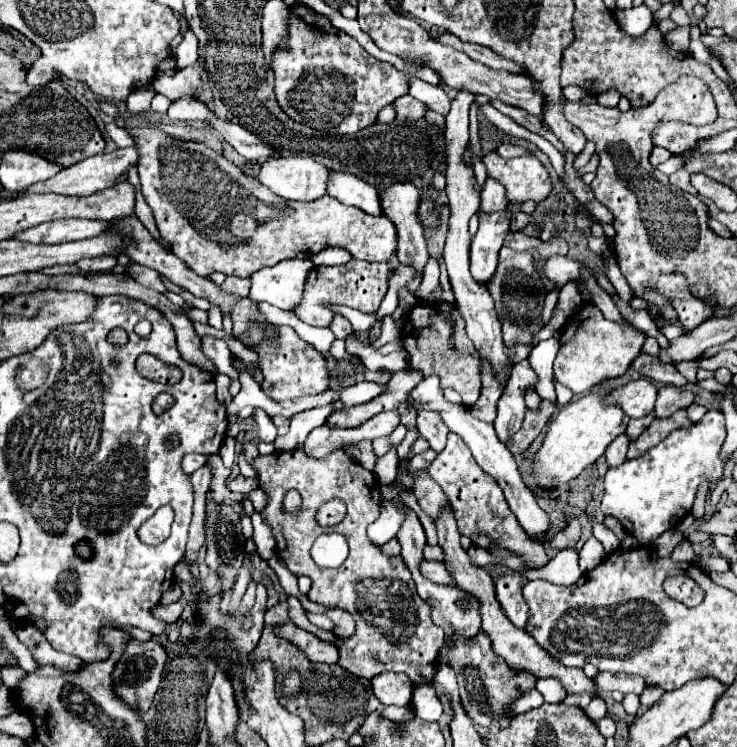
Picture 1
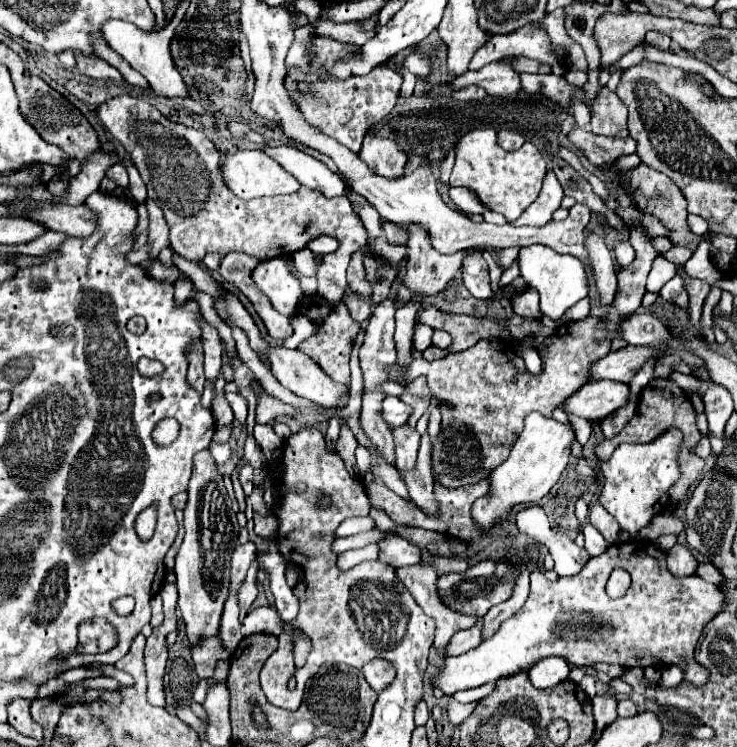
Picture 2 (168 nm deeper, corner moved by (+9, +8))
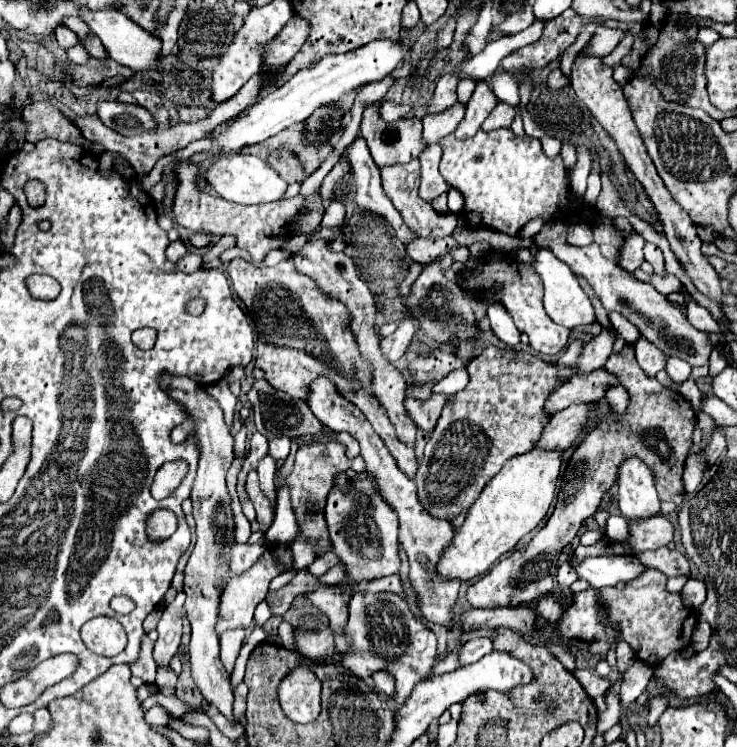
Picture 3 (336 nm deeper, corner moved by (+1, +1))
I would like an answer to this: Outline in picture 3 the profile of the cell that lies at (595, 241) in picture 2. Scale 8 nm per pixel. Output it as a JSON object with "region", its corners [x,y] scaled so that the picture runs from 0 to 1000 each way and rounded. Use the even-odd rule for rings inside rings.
{"region":[[[828,418],[828,431],[830,436],[836,439],[836,444],[852,458],[852,461],[860,461],[866,455],[866,439],[860,439],[852,428],[847,428],[847,423],[841,423],[839,418]]]}

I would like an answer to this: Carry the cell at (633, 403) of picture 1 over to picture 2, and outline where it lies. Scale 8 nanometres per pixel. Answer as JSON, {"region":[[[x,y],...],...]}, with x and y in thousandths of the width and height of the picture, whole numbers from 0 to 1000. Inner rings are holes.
{"region":[[[806,510],[776,526],[765,539],[765,550],[795,564],[817,564],[839,545],[852,542],[852,531],[852,515],[841,515],[839,510]]]}

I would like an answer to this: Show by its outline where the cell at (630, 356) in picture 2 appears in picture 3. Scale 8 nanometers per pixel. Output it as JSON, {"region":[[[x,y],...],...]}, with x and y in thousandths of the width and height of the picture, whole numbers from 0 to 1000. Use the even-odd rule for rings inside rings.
{"region":[[[811,493],[809,498],[776,503],[744,533],[741,549],[746,554],[752,554],[776,541],[809,538],[809,535],[820,533],[825,519],[833,514],[841,514],[841,509],[836,509],[836,503],[830,503],[830,498],[822,493]]]}

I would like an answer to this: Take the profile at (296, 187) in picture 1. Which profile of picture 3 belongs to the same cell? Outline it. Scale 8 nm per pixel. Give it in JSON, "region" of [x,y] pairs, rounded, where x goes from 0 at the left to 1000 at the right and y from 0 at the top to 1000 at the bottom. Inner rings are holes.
{"region":[[[320,206],[312,212],[290,214],[290,222],[277,230],[277,238],[293,254],[296,262],[301,262],[309,270],[334,273],[334,276],[374,270],[388,260],[391,252],[391,244],[369,222],[364,222],[361,214],[353,214],[350,209],[339,209],[339,206]]]}

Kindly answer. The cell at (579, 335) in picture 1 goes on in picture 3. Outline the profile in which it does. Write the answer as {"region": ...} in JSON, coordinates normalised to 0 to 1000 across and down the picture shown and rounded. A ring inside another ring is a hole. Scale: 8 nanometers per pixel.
{"region":[[[776,455],[765,466],[765,471],[757,474],[754,485],[738,485],[735,479],[714,469],[697,469],[697,466],[678,469],[673,463],[662,463],[651,477],[635,485],[632,495],[638,511],[630,522],[608,530],[602,552],[594,562],[594,573],[589,573],[575,600],[575,610],[570,616],[570,627],[564,635],[567,667],[586,691],[613,693],[621,691],[630,680],[638,680],[638,675],[646,669],[646,664],[651,664],[662,643],[678,632],[678,627],[692,610],[719,602],[722,594],[733,589],[733,576],[738,576],[738,568],[744,568],[746,562],[746,557],[738,557],[738,535],[744,535],[746,525],[754,525],[754,519],[765,514],[765,509],[757,503],[760,495],[765,493],[782,495],[790,469],[792,458]]]}

